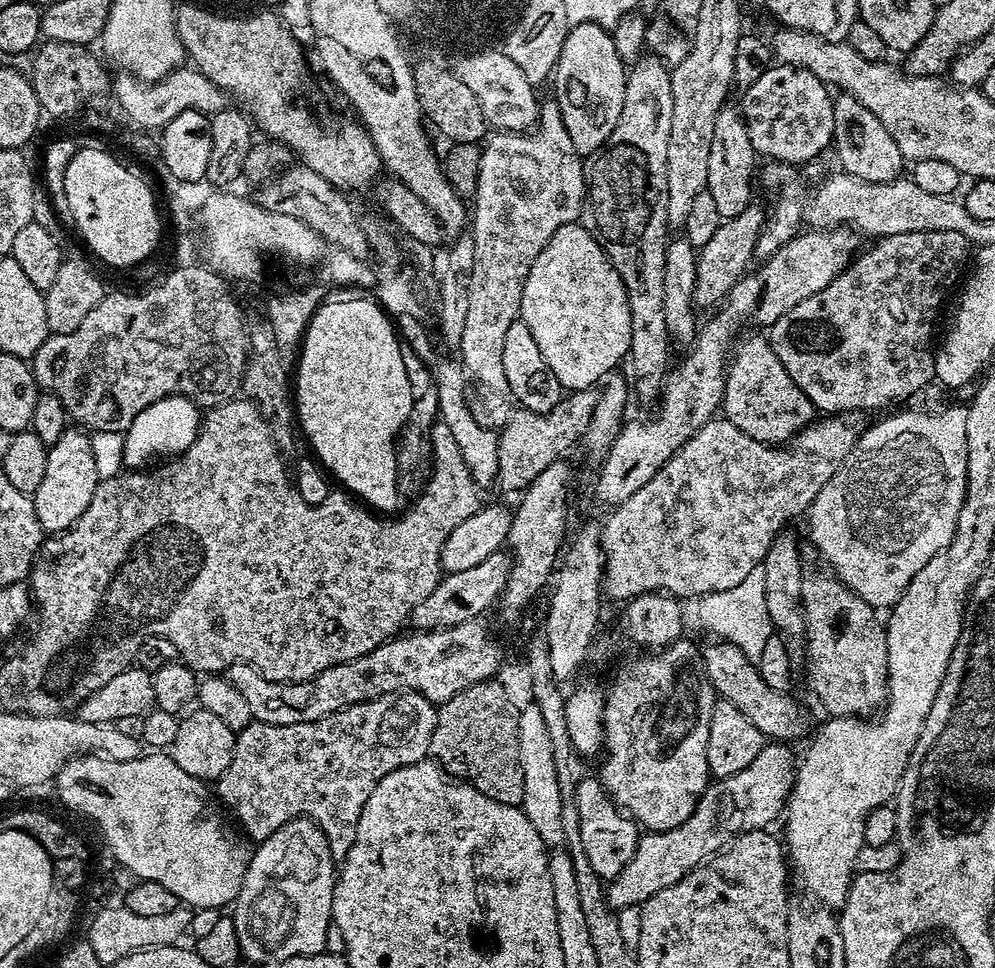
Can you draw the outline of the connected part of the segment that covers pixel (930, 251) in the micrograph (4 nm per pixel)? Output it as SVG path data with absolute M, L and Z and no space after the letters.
M953 230L894 234L877 239L873 244L876 245L869 252L861 251L844 271L838 273L826 290L806 298L806 302L794 306L782 318L782 359L786 374L790 374L806 398L810 398L813 409L820 411L821 408L824 414L888 408L910 399L915 392L933 383L936 357L932 331L948 291L961 283L965 275L964 263L970 260L970 243Z

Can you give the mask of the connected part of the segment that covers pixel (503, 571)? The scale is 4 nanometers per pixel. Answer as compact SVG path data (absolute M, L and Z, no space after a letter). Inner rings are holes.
M501 550L490 554L486 562L470 566L470 570L447 573L434 588L430 598L426 598L412 611L410 624L413 629L432 632L436 628L458 626L462 622L480 620L488 607L495 605L504 592L509 574L512 573L512 557Z

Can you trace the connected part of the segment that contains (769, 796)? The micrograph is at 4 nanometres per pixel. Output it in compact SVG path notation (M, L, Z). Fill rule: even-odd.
M784 742L765 743L758 758L754 758L746 770L738 770L738 774L709 783L696 804L694 814L682 826L641 835L634 858L630 858L626 870L607 885L609 907L613 910L635 909L658 894L658 890L674 886L674 882L724 851L737 836L772 826L768 824L774 823L776 815L785 811L798 767L797 761L792 761L792 752L788 748L791 747Z

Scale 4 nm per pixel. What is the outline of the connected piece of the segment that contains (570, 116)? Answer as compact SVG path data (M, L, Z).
M577 24L570 28L555 68L554 99L560 107L570 139L582 157L588 158L599 153L610 138L614 126L618 126L625 79L626 64L614 46L609 29L600 24Z

